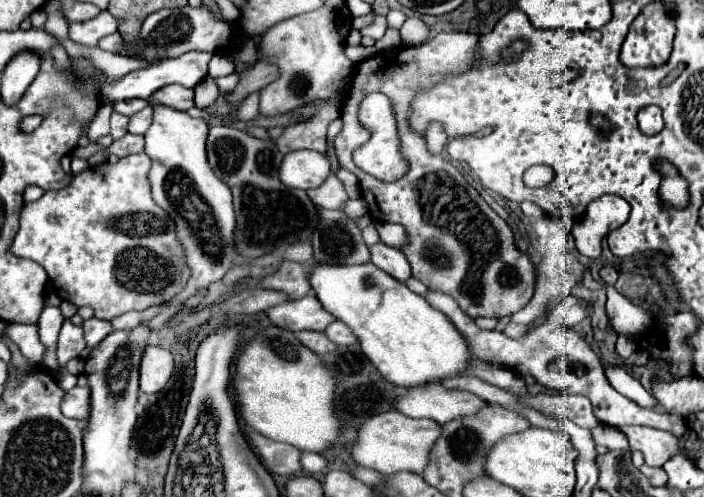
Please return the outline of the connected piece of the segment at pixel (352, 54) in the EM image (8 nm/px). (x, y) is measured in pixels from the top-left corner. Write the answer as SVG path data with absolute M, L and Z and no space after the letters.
M345 44L345 52L347 52L347 58L353 58L355 62L361 62L361 60L367 60L371 56L377 54L377 48L375 46L351 46L351 44Z

